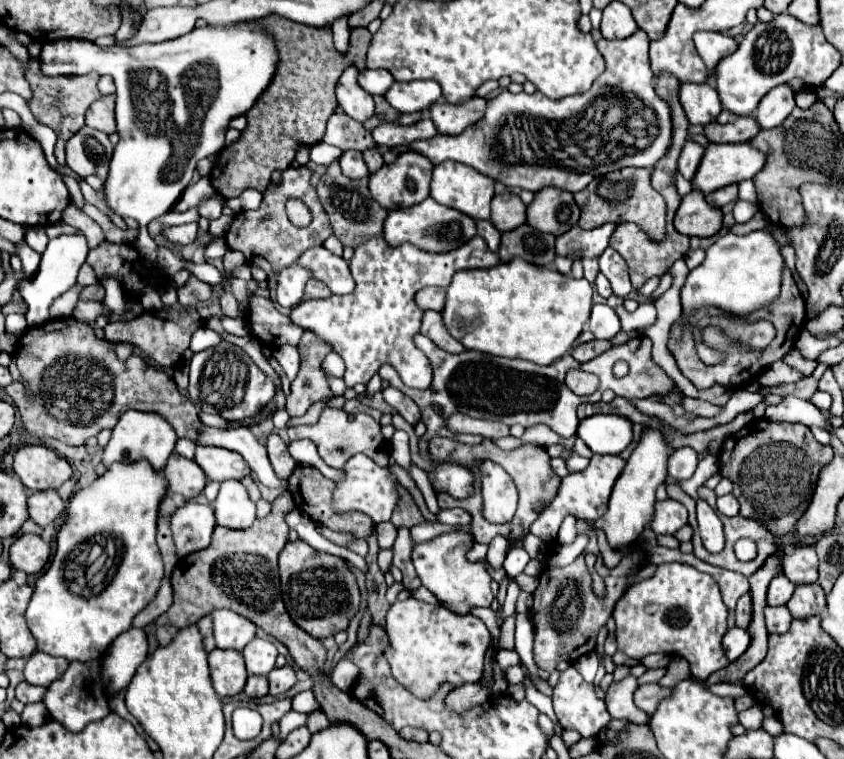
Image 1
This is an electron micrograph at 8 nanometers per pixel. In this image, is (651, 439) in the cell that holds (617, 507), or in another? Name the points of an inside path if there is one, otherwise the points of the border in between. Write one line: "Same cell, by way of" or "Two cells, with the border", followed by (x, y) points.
Same cell, by way of (639, 474)

